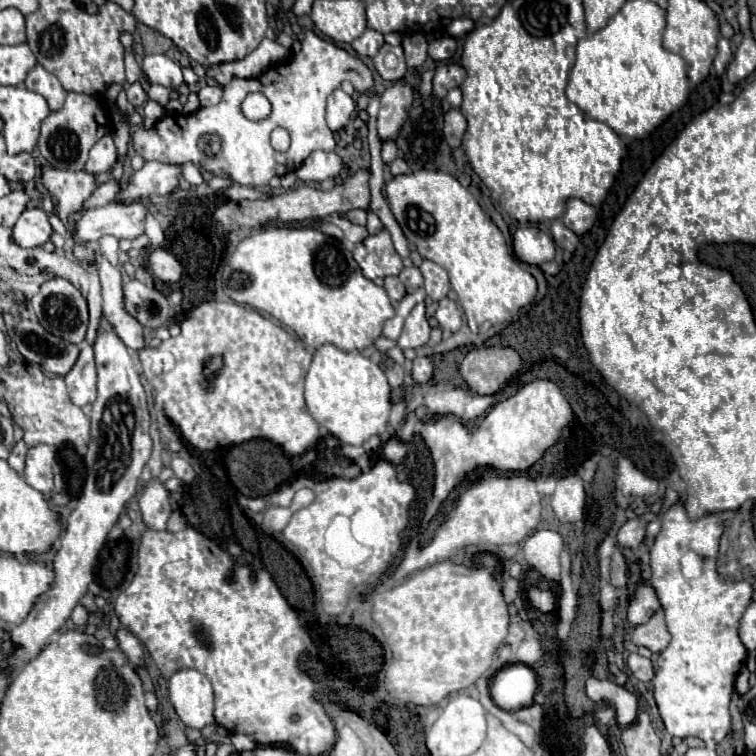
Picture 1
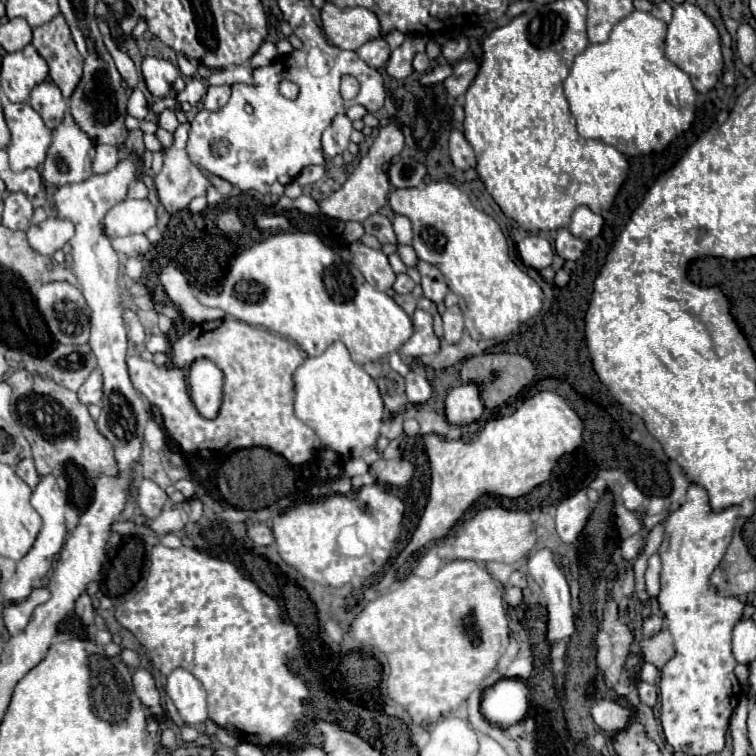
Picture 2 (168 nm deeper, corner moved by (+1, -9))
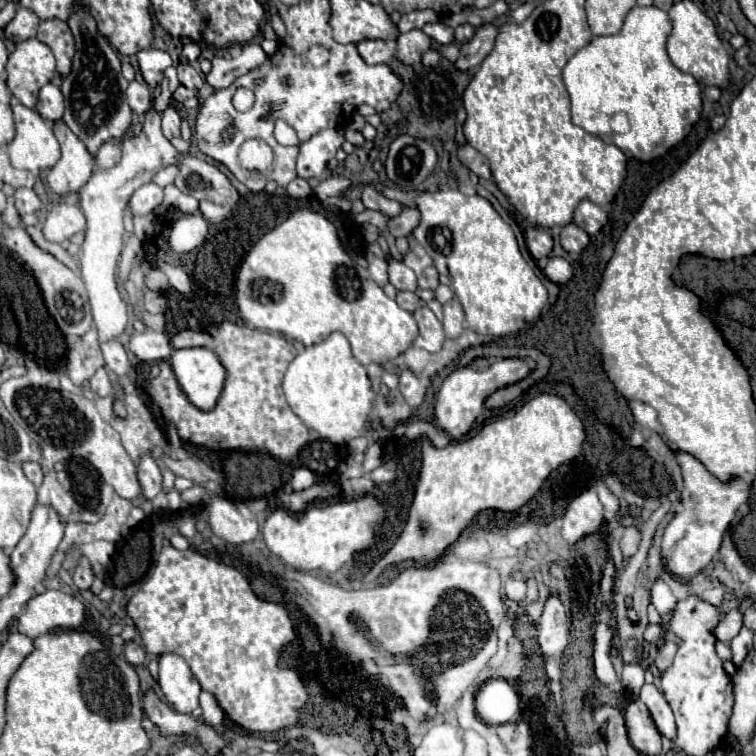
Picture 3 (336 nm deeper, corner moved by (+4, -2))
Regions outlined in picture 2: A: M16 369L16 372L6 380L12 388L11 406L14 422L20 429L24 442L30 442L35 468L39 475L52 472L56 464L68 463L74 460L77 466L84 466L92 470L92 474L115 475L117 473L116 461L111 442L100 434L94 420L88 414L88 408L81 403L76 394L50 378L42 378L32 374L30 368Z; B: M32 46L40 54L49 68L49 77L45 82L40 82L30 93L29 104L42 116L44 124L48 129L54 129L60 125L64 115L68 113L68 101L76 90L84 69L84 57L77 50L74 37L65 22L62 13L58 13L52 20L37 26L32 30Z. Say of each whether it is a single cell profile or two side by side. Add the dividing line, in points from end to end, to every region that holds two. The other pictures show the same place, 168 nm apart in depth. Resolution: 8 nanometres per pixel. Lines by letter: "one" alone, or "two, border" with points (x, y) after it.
A: one
B: two, border (48, 77), (58, 89), (67, 101)

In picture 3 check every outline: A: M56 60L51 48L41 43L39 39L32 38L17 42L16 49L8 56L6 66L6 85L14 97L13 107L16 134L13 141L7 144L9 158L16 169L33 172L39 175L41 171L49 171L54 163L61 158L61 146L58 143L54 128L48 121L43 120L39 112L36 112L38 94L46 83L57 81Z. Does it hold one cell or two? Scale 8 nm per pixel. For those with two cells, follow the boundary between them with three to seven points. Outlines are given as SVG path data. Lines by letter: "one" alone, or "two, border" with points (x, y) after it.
A: two, border (14, 99), (25, 105), (35, 111)

